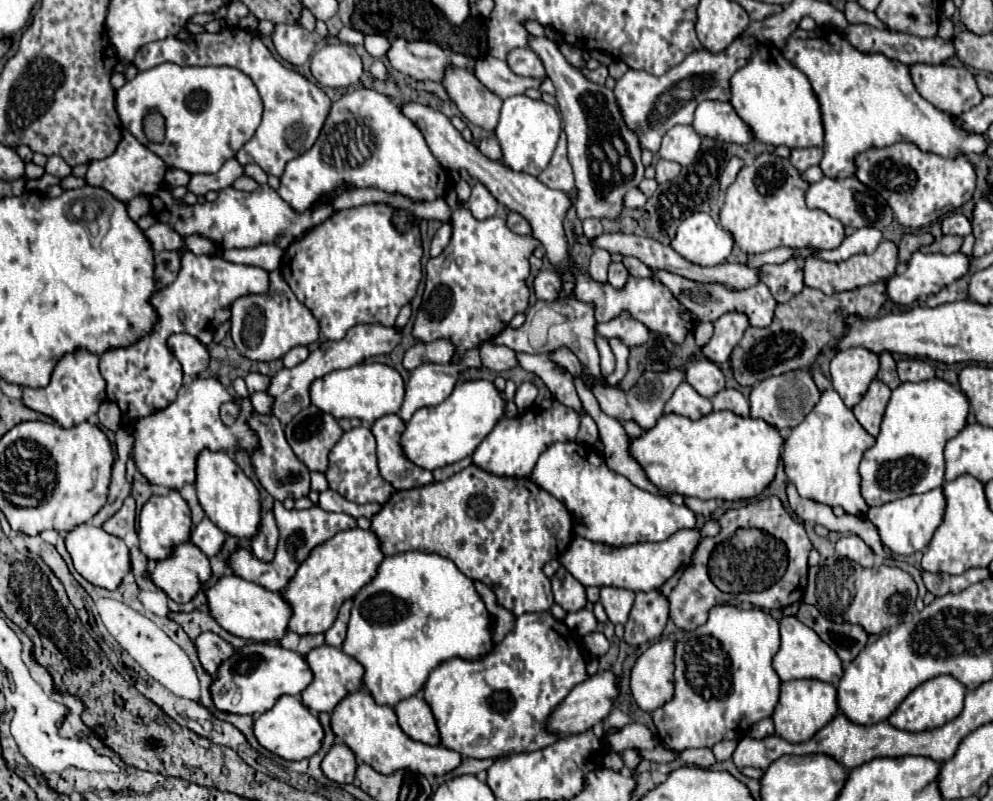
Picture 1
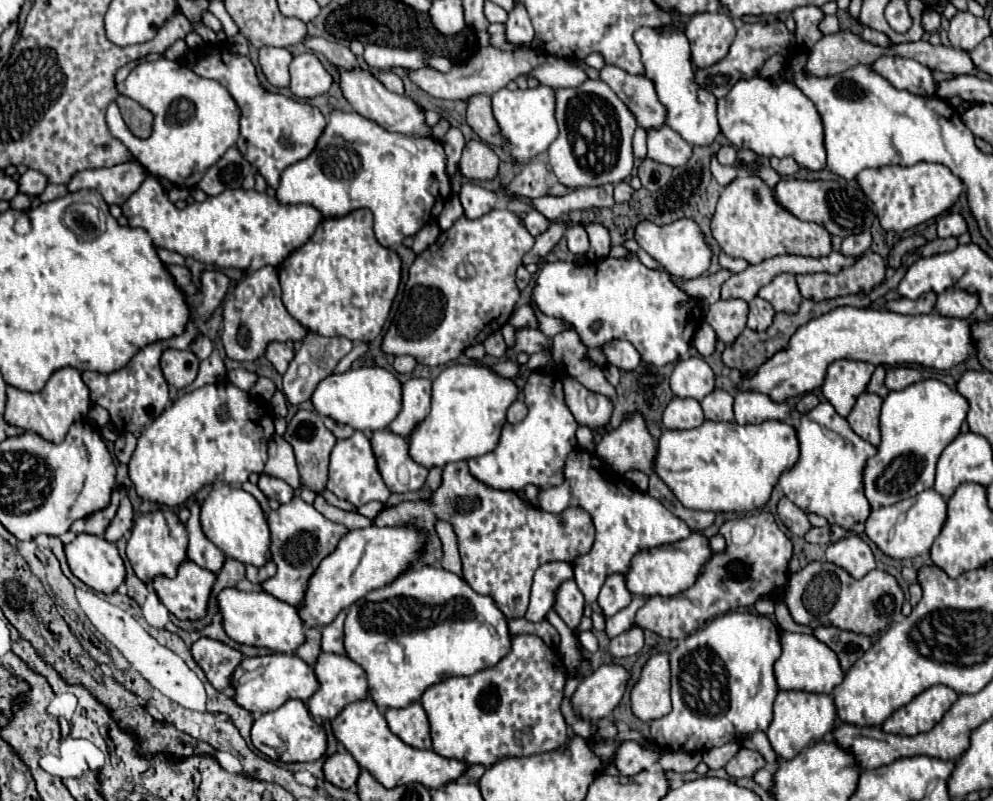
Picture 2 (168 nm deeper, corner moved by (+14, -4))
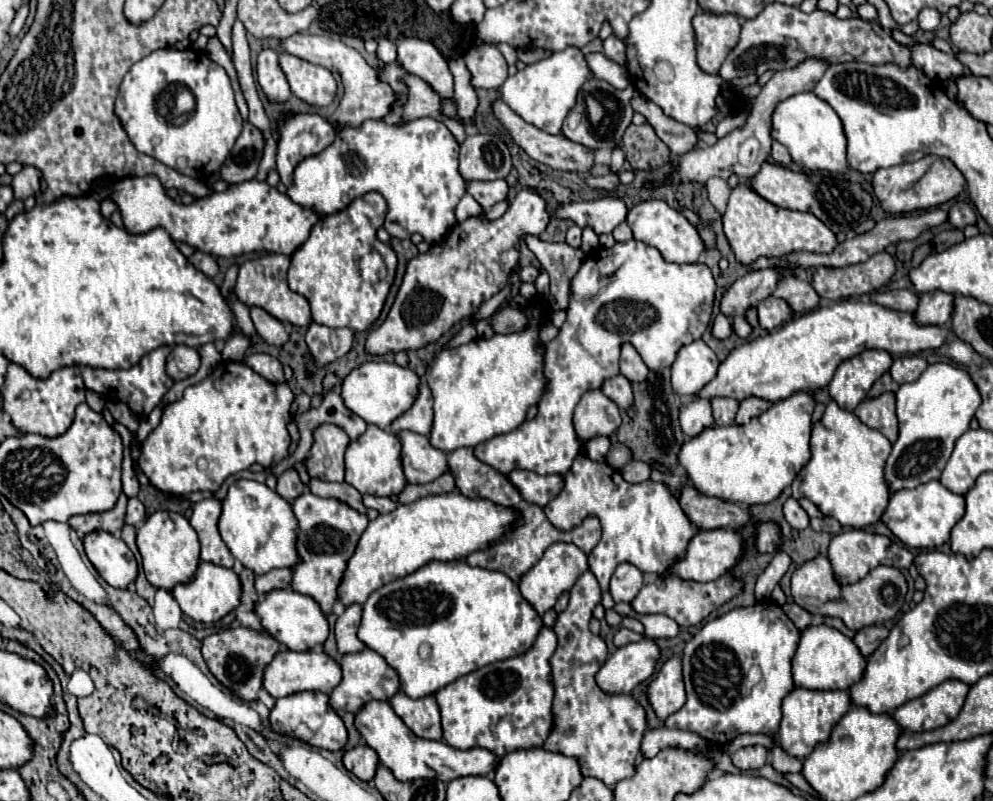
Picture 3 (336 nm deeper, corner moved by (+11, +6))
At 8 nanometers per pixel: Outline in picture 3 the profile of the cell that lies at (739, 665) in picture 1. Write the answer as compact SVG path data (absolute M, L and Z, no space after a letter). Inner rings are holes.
M757 602L755 606L733 608L731 612L707 622L683 648L681 660L683 660L683 682L685 682L687 702L669 718L665 718L665 726L695 732L701 738L705 738L711 746L723 746L735 736L745 732L751 734L761 732L767 736L777 734L781 720L781 700L793 690L791 658L797 648L797 640L799 640L799 630L785 616L781 606L773 602ZM751 666L759 666L763 676L759 684L755 684L749 690L749 694L743 694L741 684Z

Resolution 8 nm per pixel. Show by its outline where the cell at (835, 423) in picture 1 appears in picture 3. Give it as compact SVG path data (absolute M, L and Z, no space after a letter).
M835 400L825 408L825 420L813 424L811 460L795 476L793 498L809 498L825 516L833 516L847 528L875 524L885 510L889 490L883 480L885 456L891 442L877 430L865 426L853 412L843 410Z

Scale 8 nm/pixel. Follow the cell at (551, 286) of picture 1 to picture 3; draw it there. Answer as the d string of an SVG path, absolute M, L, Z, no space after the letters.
M629 240L617 242L613 248L599 248L597 254L587 256L577 274L571 278L569 292L571 328L561 328L557 338L553 338L545 346L543 376L547 384L537 404L537 416L533 420L525 420L517 430L505 436L495 436L491 442L475 446L475 456L501 474L509 474L513 470L531 470L543 476L563 476L565 472L569 472L575 456L581 452L581 440L573 426L573 412L581 394L589 388L601 388L605 378L619 374L619 350L623 342L631 342L651 370L671 366L679 348L691 344L693 340L699 340L709 328L715 298L715 280L711 276L711 270L703 262L675 264L665 260L657 248L647 246L639 240Z

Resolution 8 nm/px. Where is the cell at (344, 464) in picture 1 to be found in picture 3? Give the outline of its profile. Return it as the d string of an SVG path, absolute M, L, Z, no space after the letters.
M369 424L367 430L357 438L351 440L347 450L345 450L345 482L351 484L353 488L357 488L361 494L375 494L375 496L395 496L403 490L405 476L401 476L401 442L397 440L395 434L389 434L385 430L381 430L379 426Z

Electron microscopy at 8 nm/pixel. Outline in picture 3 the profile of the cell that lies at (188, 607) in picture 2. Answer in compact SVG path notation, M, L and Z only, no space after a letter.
M199 562L193 580L175 584L171 588L171 594L177 600L177 604L181 606L181 610L187 616L191 616L195 622L205 622L205 624L217 622L227 612L231 612L239 604L239 592L241 592L241 584L239 584L237 574L231 568L223 568L211 562Z

